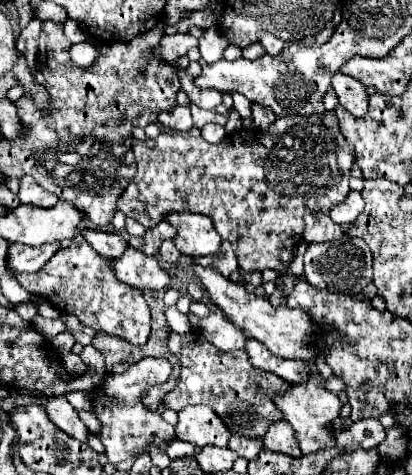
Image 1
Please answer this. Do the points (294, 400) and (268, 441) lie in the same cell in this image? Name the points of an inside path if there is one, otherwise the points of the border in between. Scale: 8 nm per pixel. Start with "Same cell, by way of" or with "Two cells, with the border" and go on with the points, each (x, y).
Two cells, with the border (284, 420), (287, 420), (290, 423), (290, 428), (293, 428), (293, 431), (296, 433), (296, 438), (298, 444), (300, 445), (302, 455)

